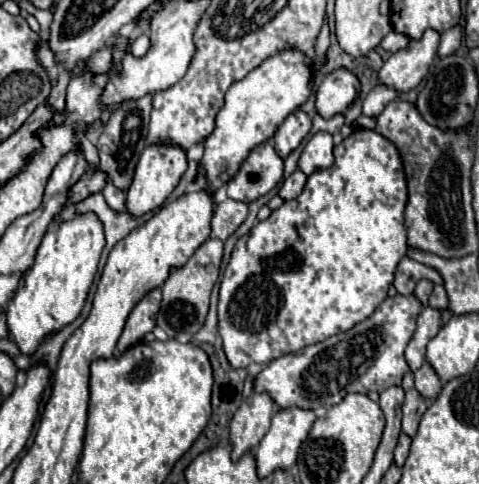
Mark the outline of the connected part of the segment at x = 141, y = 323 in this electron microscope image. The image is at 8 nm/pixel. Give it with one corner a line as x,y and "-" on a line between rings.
155,288
131,310
125,330
117,342
117,352
123,352
123,350
131,348
133,344
141,342
143,336
155,328
159,302
161,302
161,290

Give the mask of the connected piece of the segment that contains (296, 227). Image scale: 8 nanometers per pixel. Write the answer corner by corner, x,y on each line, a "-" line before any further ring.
355,128
347,140
343,140
339,146
335,146
335,162
331,168
311,174
307,178
307,184
305,184
303,192
299,194
299,198
283,202
281,208
273,210
267,220
257,222
235,244
231,262
225,268
225,274
221,280
221,290
219,290
219,336
223,340
223,350
225,350
229,364
233,368
247,368
249,364
267,364
269,360
275,360
283,354
297,352
305,346
327,340
329,336
347,332
355,324
367,320
377,310
377,306
387,298
387,290
393,284
393,274
397,270
397,264
401,262
401,258
407,254
407,248
409,248
407,228
405,228
405,218
403,218
405,204
407,204
407,180
405,180
405,172
403,172
403,164
401,164
397,148
387,138
383,138
381,134
377,134
373,130

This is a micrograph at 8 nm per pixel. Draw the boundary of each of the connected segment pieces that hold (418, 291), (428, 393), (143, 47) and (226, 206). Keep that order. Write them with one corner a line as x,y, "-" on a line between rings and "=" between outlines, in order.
421,280
417,286
415,286
415,292
413,296
419,298
419,302
423,302
423,306
429,306
429,294
433,290
433,284
429,280
=
427,362
415,372
415,388
419,390
421,396
431,398
431,400
435,400
439,396
439,390
443,388
443,384
437,378
435,370
=
141,34
141,36
131,44
131,54
137,56
137,58
141,58
141,56
147,54
147,50
149,50
149,36
147,36
147,34
=
225,200
215,206
211,220
211,238
227,240
247,218
247,204
237,200

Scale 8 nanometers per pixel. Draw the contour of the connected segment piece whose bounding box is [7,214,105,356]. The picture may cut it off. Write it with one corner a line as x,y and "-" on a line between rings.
83,214
83,216
73,216
63,220
59,226
51,226
57,230
47,230
47,234
43,236
43,242
39,244
35,262
31,264
31,268
23,274
17,294
13,296
13,300
7,306
7,328
9,328
9,338
19,346
19,350
27,356
35,354
39,350
39,346
43,344
43,338
63,330
67,324
71,324
83,310
87,292
91,288
91,282
95,278
97,272
97,264
99,264
99,256
101,250
105,246
105,236
103,236
103,226
97,220
95,214

